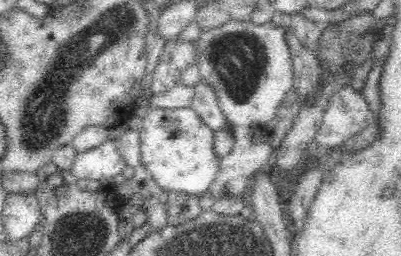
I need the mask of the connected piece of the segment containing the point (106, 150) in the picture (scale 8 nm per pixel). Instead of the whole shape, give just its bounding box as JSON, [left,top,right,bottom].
[70,139,126,182]

